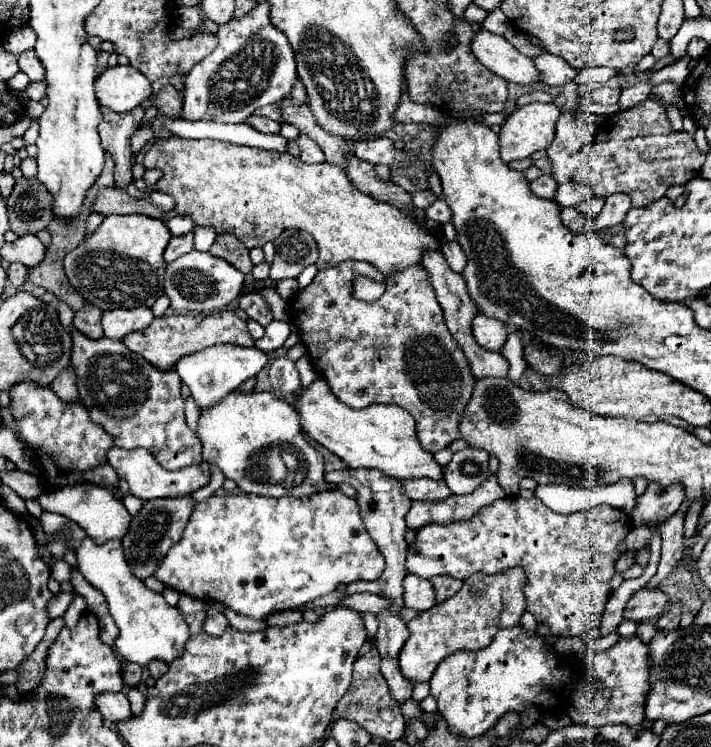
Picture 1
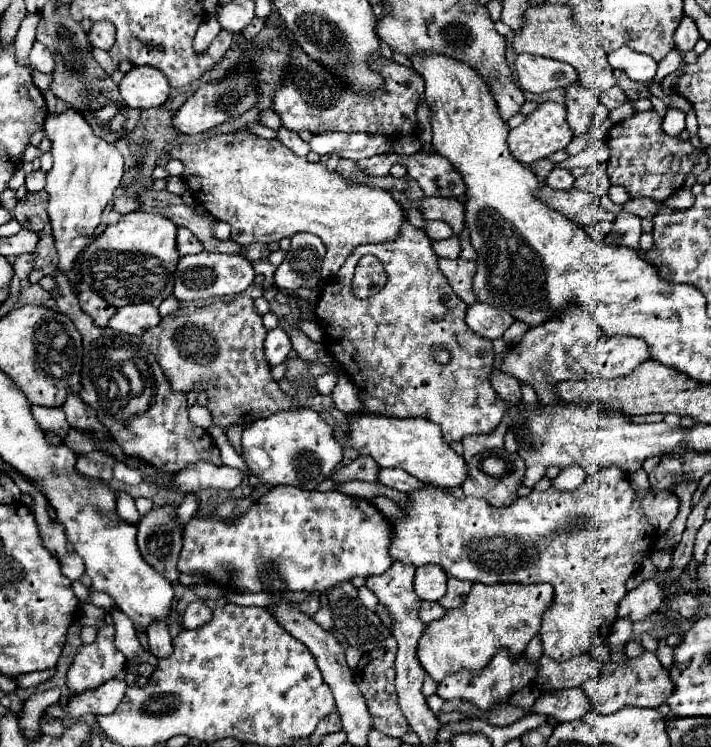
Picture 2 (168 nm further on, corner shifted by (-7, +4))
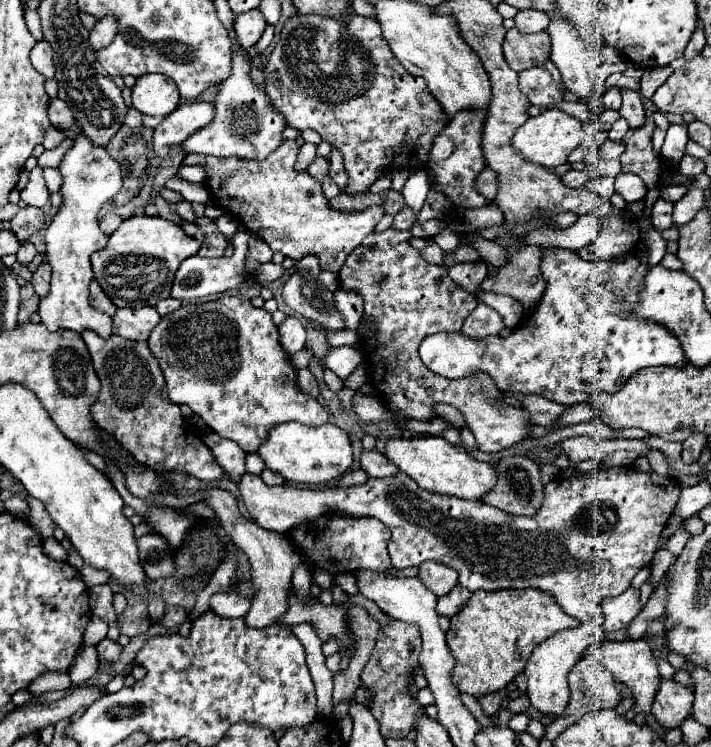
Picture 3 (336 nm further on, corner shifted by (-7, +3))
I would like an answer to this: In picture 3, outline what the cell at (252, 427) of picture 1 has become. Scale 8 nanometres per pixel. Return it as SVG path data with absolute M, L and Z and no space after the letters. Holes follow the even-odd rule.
M283 422L273 426L267 432L267 438L259 446L257 454L265 462L265 466L277 474L281 474L287 482L295 484L325 484L341 474L345 474L353 462L351 442L345 430L335 424L321 426L305 426L299 422Z

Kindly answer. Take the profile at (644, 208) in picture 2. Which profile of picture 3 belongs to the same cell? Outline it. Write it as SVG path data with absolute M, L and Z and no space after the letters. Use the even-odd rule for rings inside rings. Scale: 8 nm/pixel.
M657 198L657 202L651 208L651 224L653 224L653 228L661 232L661 230L673 226L671 212L673 212L673 204L663 200L663 198Z

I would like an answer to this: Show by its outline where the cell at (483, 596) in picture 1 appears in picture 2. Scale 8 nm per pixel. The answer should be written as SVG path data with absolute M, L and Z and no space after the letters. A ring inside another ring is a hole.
M475 583L461 607L447 611L443 619L425 627L417 649L417 657L425 673L435 681L459 671L481 673L491 657L505 647L513 657L523 655L527 643L539 635L543 613L551 607L553 595L555 593L549 583Z

